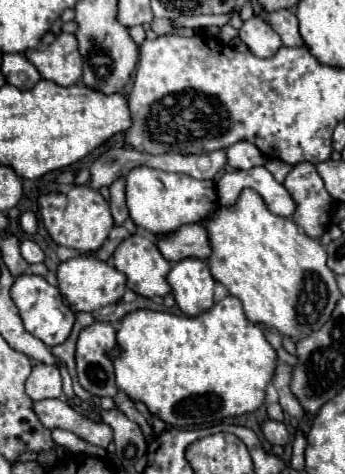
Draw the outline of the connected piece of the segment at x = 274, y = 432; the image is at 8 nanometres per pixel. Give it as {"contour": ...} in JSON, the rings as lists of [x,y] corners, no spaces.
{"contour":[[[268,420],[262,424],[262,432],[266,436],[266,440],[270,444],[280,444],[280,446],[286,446],[290,442],[290,434],[286,430],[286,426],[282,422],[274,422],[274,420]]]}

